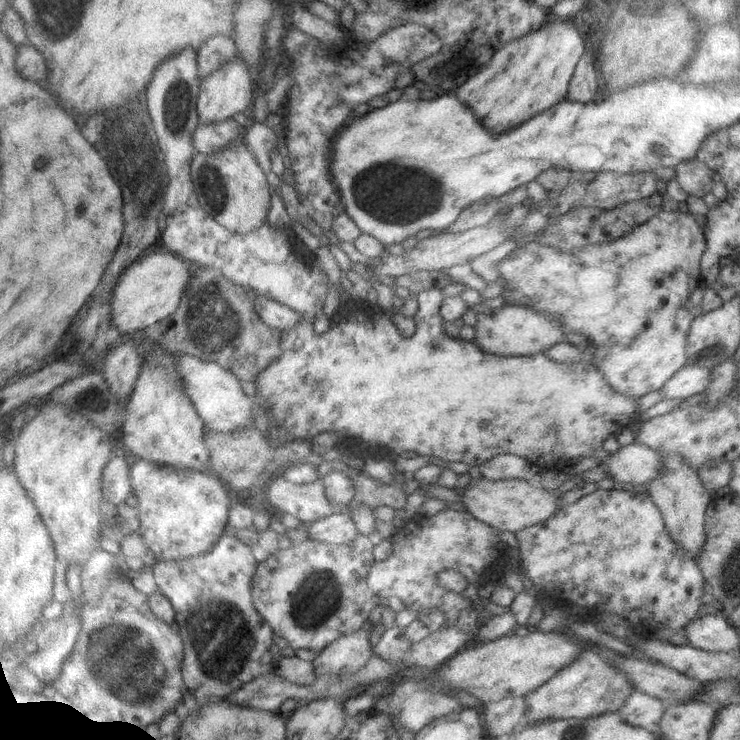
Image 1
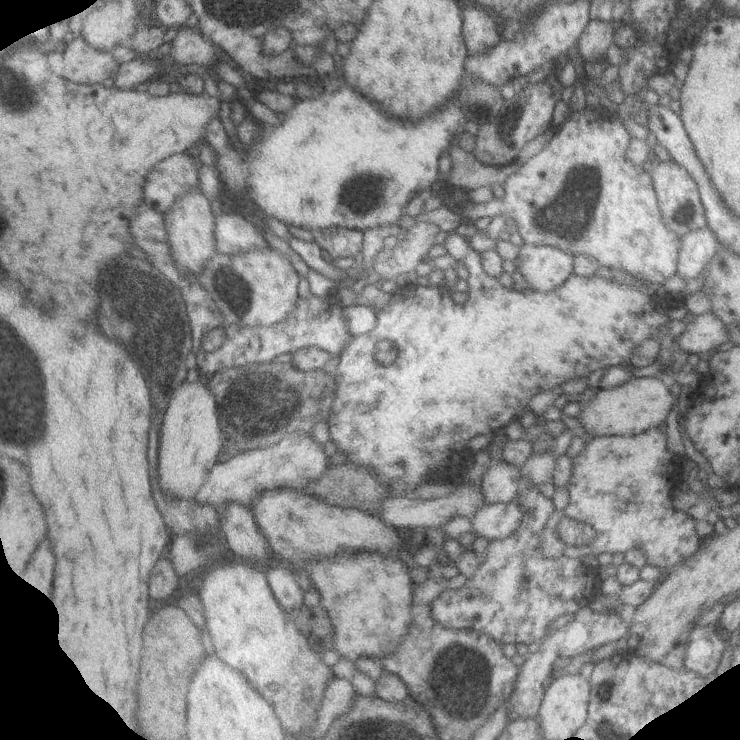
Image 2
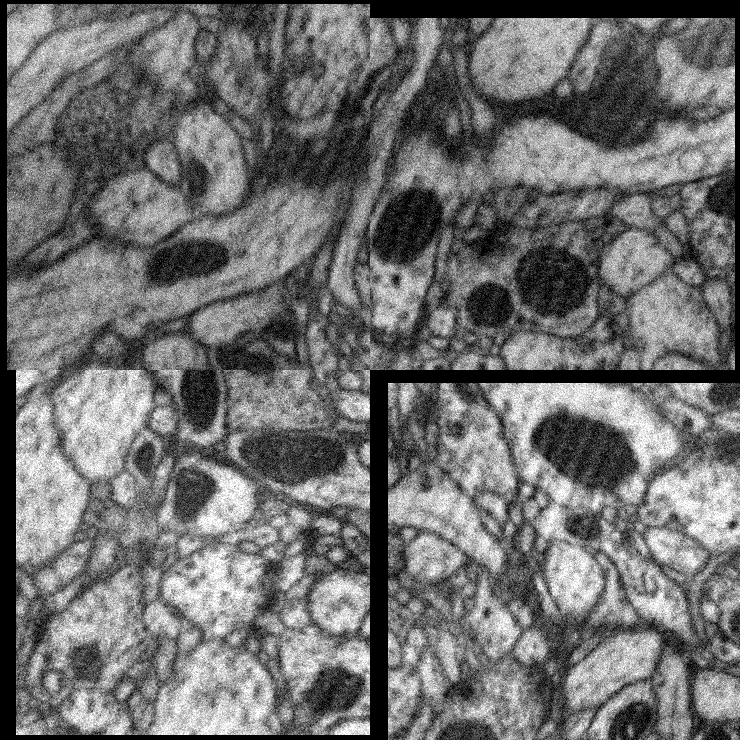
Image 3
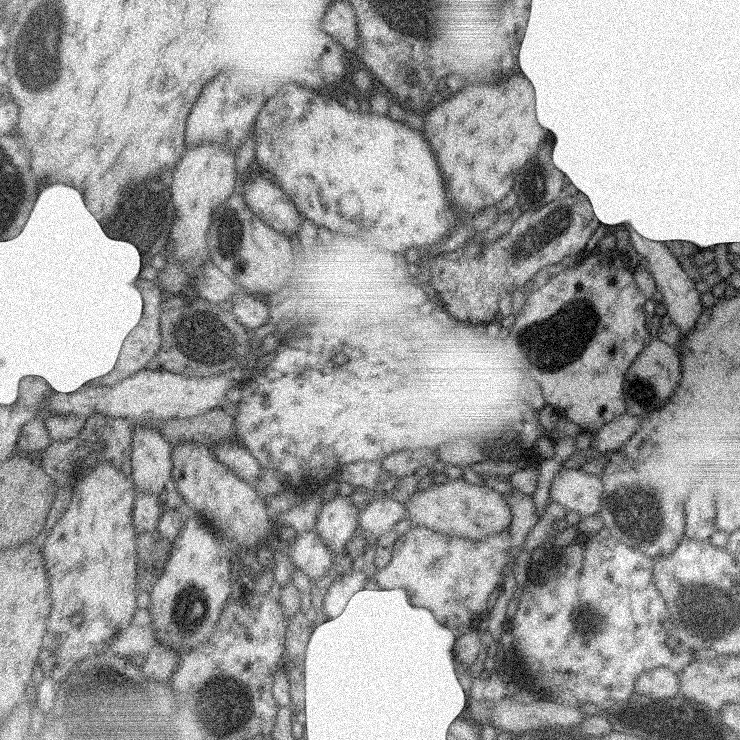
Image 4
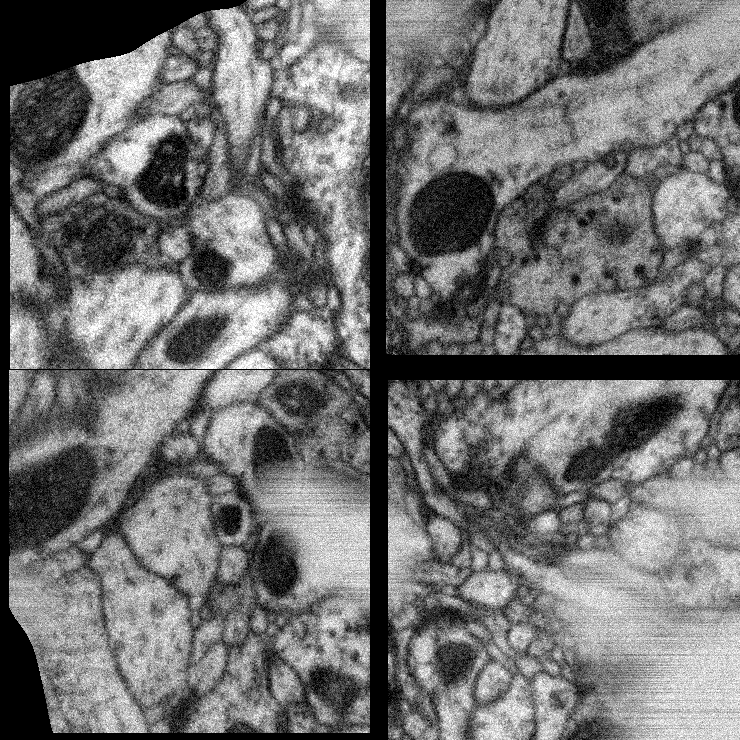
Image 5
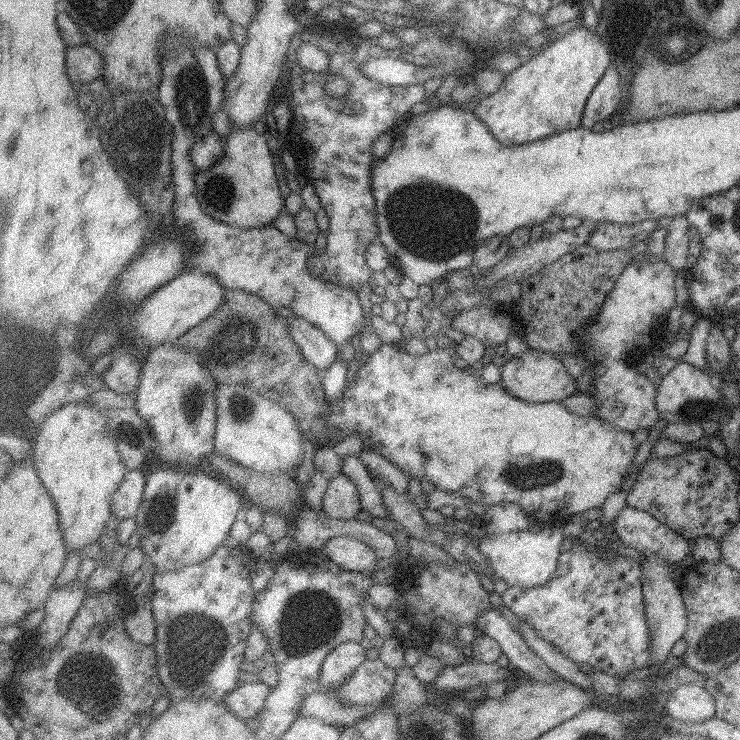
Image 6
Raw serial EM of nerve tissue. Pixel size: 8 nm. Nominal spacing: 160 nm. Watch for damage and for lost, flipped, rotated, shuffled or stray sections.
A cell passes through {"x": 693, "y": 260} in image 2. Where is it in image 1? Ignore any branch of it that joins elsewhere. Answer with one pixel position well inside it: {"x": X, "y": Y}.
{"x": 688, "y": 382}

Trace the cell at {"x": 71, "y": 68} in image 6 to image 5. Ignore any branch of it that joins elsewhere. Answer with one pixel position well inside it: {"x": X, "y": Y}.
{"x": 53, "y": 203}

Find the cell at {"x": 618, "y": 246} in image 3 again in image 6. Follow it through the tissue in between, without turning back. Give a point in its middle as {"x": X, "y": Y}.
{"x": 633, "y": 322}

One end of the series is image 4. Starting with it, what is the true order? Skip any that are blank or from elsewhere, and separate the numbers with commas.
4, 2, 1, 6, 5, 3

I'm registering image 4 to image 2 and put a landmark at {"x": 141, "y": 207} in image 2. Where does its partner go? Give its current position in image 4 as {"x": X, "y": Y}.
{"x": 186, "y": 111}

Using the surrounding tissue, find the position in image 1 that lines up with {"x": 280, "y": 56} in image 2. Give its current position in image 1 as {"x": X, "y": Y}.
{"x": 406, "y": 61}

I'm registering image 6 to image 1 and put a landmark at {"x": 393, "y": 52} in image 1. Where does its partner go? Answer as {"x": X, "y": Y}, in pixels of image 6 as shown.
{"x": 412, "y": 75}

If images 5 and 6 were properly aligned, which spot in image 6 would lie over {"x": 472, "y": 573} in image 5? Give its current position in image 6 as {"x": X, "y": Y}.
{"x": 362, "y": 528}

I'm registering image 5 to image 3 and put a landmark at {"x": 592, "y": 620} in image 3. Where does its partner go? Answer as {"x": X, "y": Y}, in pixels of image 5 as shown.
{"x": 697, "y": 581}

